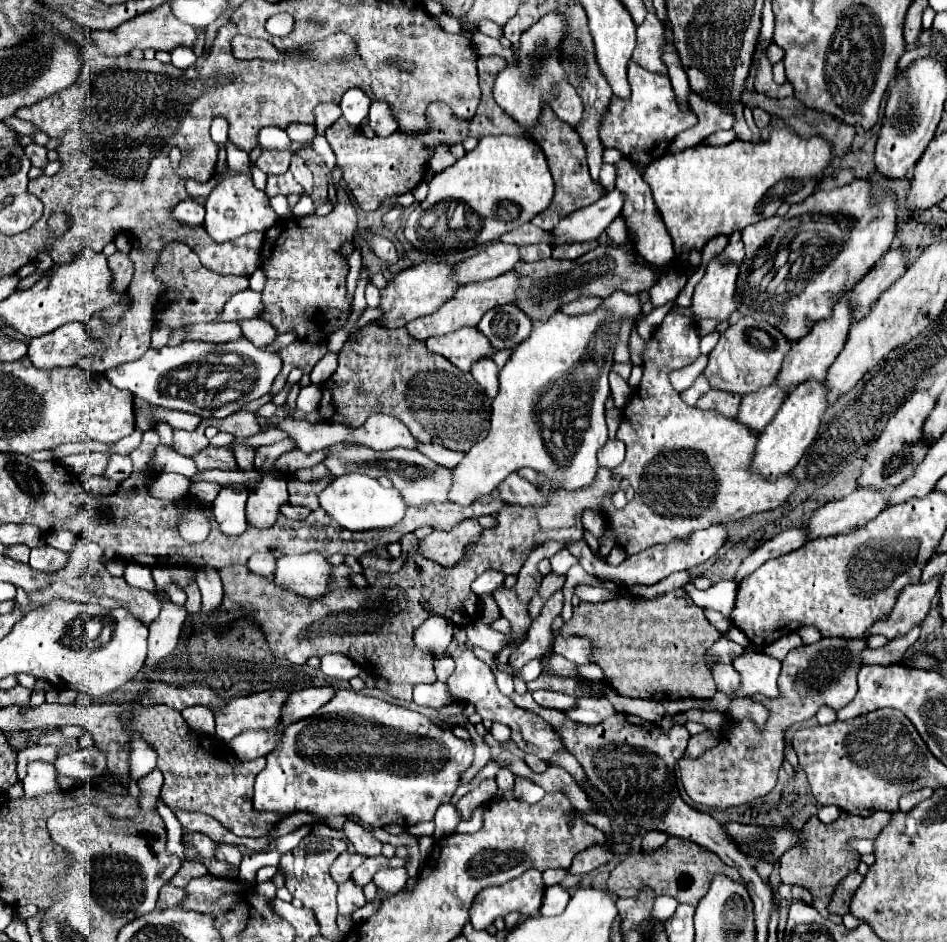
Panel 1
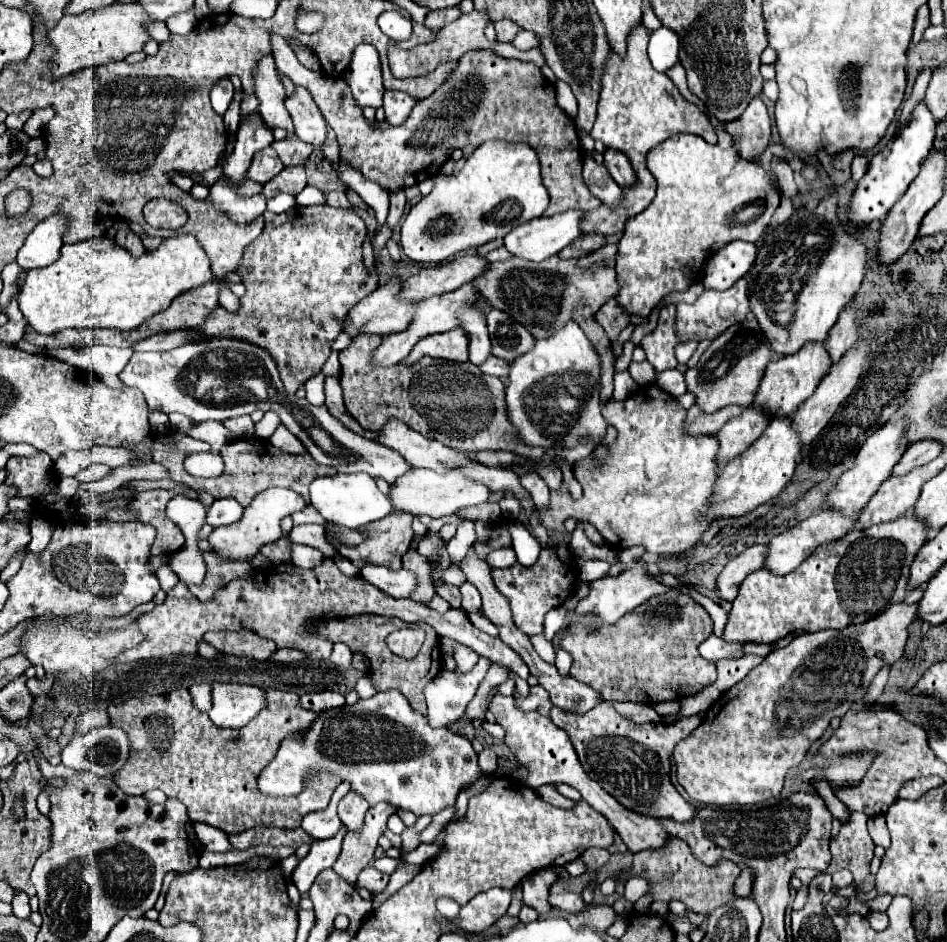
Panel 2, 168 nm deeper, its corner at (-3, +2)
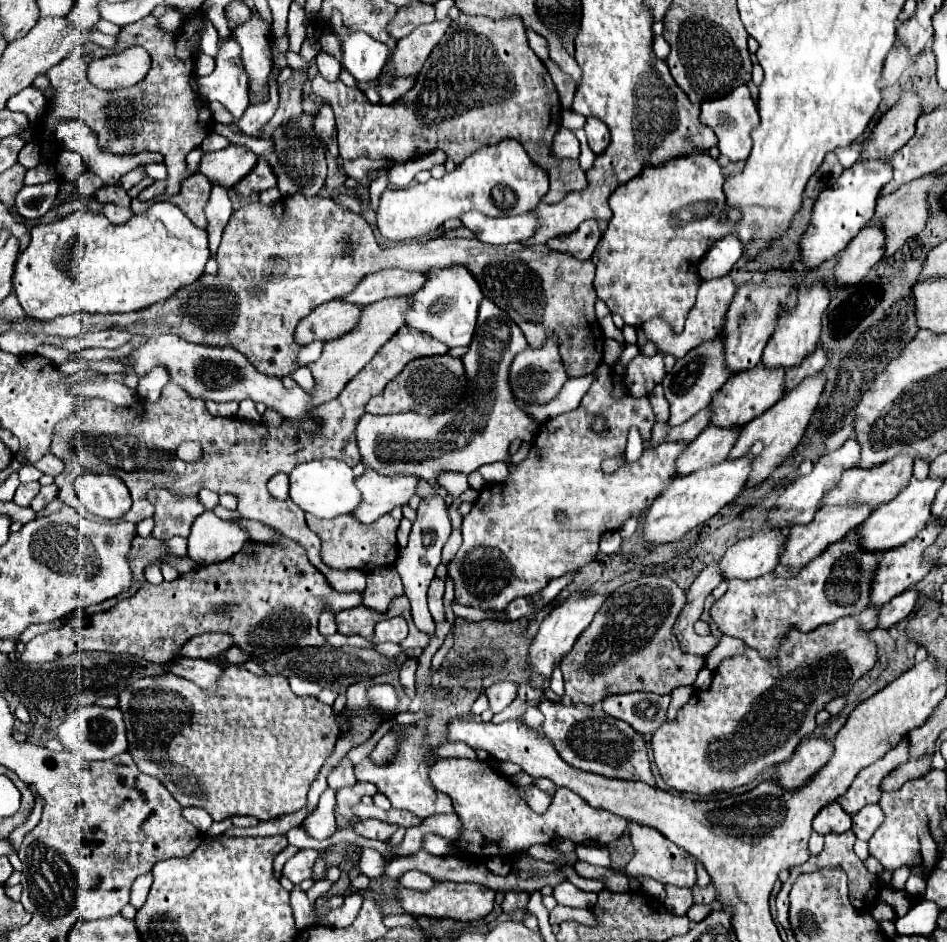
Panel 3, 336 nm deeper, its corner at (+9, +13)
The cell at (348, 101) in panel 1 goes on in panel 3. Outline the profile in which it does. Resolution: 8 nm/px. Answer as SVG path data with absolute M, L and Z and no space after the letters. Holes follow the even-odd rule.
M334 9L332 15L333 30L342 35L342 65L354 75L358 83L376 81L378 73L386 65L390 49L380 41L374 41L370 35L362 31L346 29L342 23L341 13Z

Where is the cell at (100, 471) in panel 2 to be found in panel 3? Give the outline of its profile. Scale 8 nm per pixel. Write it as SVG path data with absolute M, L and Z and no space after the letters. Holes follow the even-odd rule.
M44 455L42 459L38 459L38 461L34 463L34 467L38 467L44 475L58 475L64 465L62 465L62 461L60 461L58 457L54 457L54 455Z

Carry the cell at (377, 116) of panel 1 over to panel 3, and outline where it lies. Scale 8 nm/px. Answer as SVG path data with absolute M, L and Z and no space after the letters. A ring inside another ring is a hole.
M400 77L400 79L394 79L390 85L378 87L378 93L380 93L380 97L382 97L382 103L390 105L392 101L398 101L412 85L414 85L414 79L410 79L410 77Z

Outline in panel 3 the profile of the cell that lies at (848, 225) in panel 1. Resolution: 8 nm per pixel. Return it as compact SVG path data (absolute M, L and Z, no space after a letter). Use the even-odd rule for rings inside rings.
M816 281L810 289L802 285L800 293L798 293L798 305L794 307L792 313L782 313L776 333L764 349L764 355L762 355L764 367L770 367L770 369L798 367L806 359L806 355L814 353L814 349L820 341L820 321L822 321L822 315L824 315L828 303L830 303L830 293L824 287L824 283Z

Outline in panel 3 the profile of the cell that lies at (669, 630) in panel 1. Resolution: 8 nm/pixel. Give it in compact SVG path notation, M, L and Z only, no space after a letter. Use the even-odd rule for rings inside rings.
M658 575L640 577L610 593L590 629L578 637L572 651L560 663L570 701L574 705L596 705L602 697L614 693L648 691L668 695L676 687L694 685L704 661L698 655L682 653L672 633L684 603L684 591L672 579Z

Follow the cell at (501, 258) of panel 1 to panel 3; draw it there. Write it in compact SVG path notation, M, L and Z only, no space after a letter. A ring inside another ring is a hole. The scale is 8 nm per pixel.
M386 269L386 271L378 271L372 275L366 275L358 287L342 297L346 299L346 303L352 305L370 305L376 303L384 297L396 297L396 295L406 295L406 293L414 293L424 285L426 277L420 271L404 271L404 269Z

